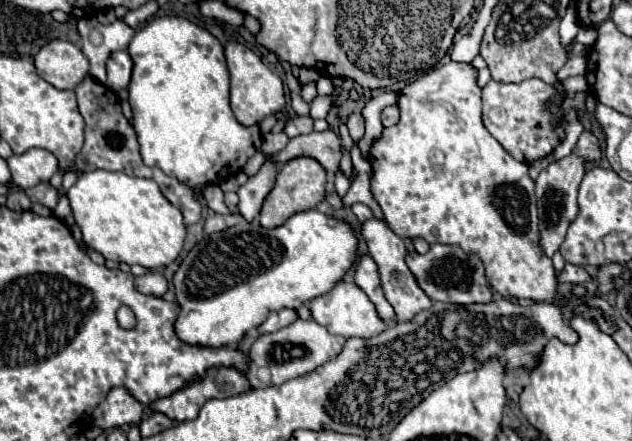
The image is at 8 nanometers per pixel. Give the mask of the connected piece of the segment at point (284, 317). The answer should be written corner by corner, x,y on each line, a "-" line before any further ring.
279,309
279,311
271,311
269,317
267,317
267,321
265,321
263,325
259,325
257,329
259,329
259,333
263,333
263,335
265,335
265,333
275,333
275,331
279,331
279,329
291,325
295,319
297,319
295,309

